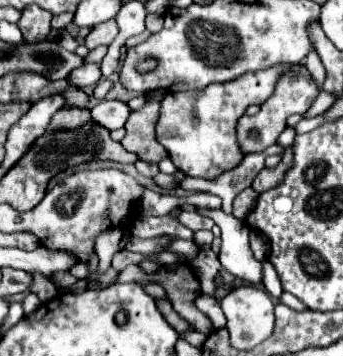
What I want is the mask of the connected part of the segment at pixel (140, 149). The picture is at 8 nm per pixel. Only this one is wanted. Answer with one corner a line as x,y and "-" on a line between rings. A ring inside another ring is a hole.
149,101
139,111
133,111
125,123
127,135
123,137
121,145
127,151
133,151
139,159
159,163
167,157
167,151
163,145
155,139
155,123
159,117
159,103

